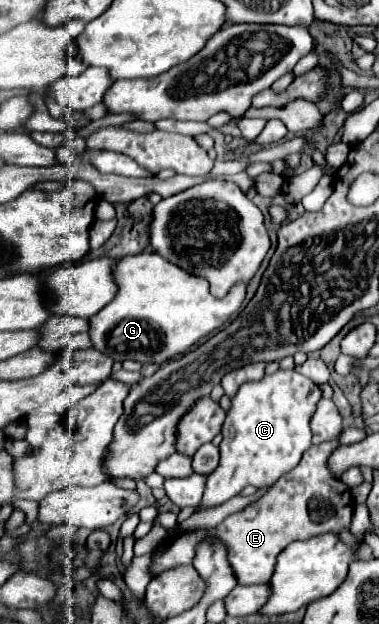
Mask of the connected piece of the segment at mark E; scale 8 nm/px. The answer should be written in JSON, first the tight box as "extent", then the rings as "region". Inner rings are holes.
{"extent":[153,440,355,586],"region":[[[337,440],[311,446],[303,454],[299,464],[287,474],[283,474],[261,500],[253,502],[241,512],[227,516],[213,532],[181,532],[179,536],[173,536],[171,544],[167,546],[167,552],[155,558],[153,566],[155,574],[179,564],[191,564],[199,538],[207,534],[215,534],[227,542],[229,562],[235,570],[237,582],[243,586],[269,582],[269,578],[275,572],[279,552],[295,540],[307,540],[321,532],[337,532],[345,542],[351,542],[347,526],[351,524],[355,502],[349,486],[343,484],[327,465],[329,456],[337,448],[339,448]]]}

